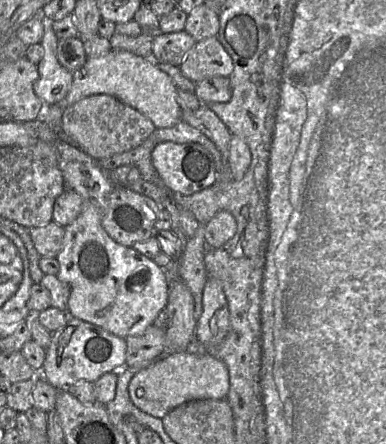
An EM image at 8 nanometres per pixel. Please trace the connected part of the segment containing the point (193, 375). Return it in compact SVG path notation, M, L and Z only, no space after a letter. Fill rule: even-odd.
M187 351L156 360L135 374L128 384L128 392L133 404L159 419L188 401L226 399L229 388L229 371L224 362L208 353L195 355Z

